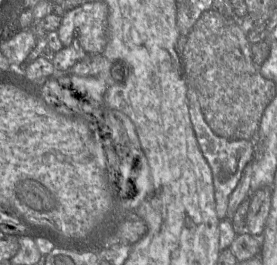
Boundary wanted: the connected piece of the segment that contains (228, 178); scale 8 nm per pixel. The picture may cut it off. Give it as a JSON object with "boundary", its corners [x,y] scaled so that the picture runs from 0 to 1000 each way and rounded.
{"boundary":[[[693,321],[675,325],[675,374],[690,464],[718,555],[762,630],[776,721],[780,804],[791,830],[805,830],[816,823],[830,736],[852,709],[881,634],[895,615],[910,611],[917,596],[921,536],[917,528],[888,525],[819,525],[773,502],[740,453],[711,340]]]}

